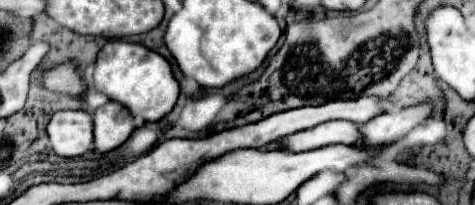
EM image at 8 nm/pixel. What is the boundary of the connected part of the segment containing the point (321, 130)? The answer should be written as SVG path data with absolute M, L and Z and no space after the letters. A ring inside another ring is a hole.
M326 121L316 127L310 127L306 131L286 135L286 139L280 139L282 149L286 151L310 151L334 143L352 145L360 137L358 125L350 121Z

